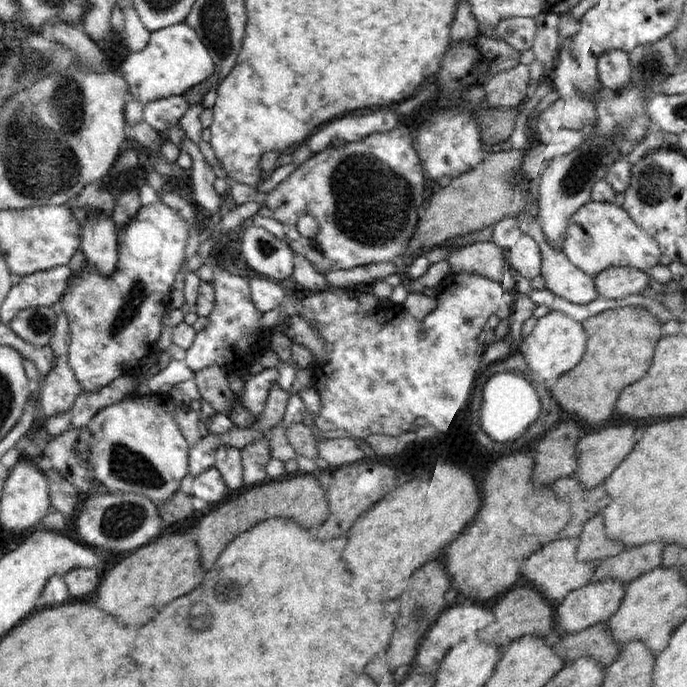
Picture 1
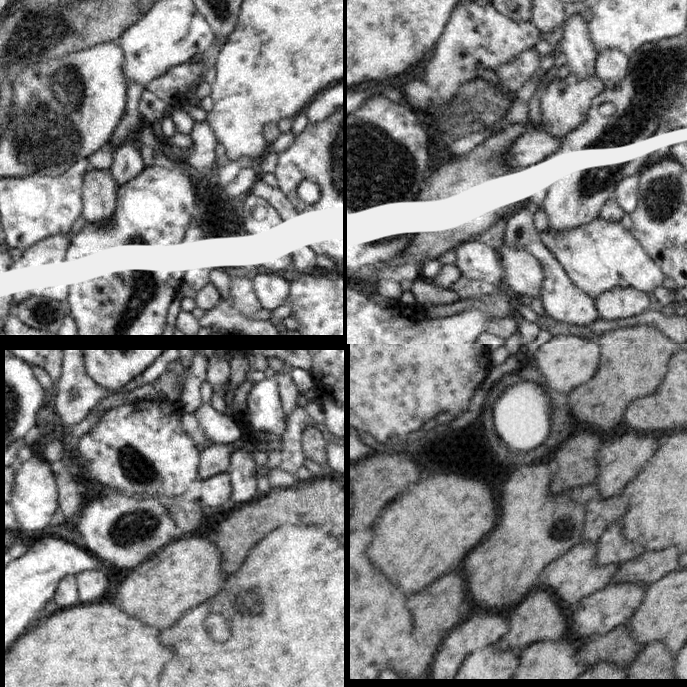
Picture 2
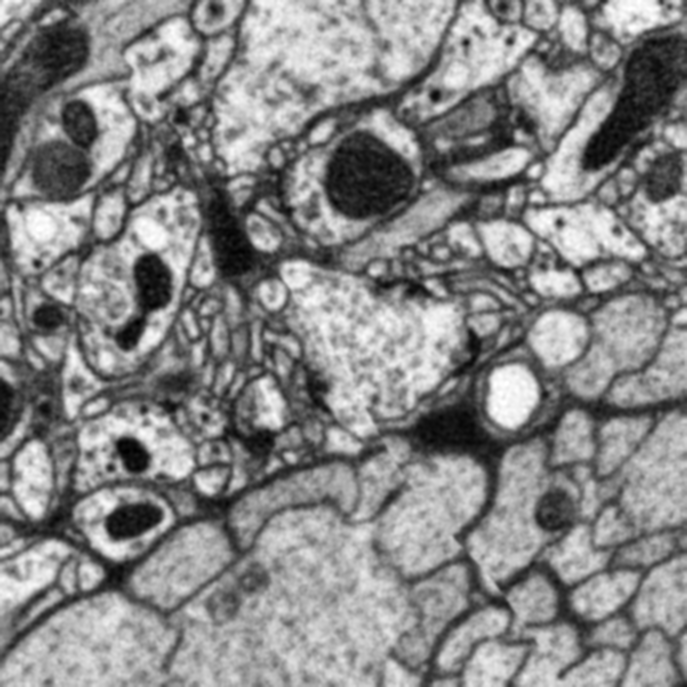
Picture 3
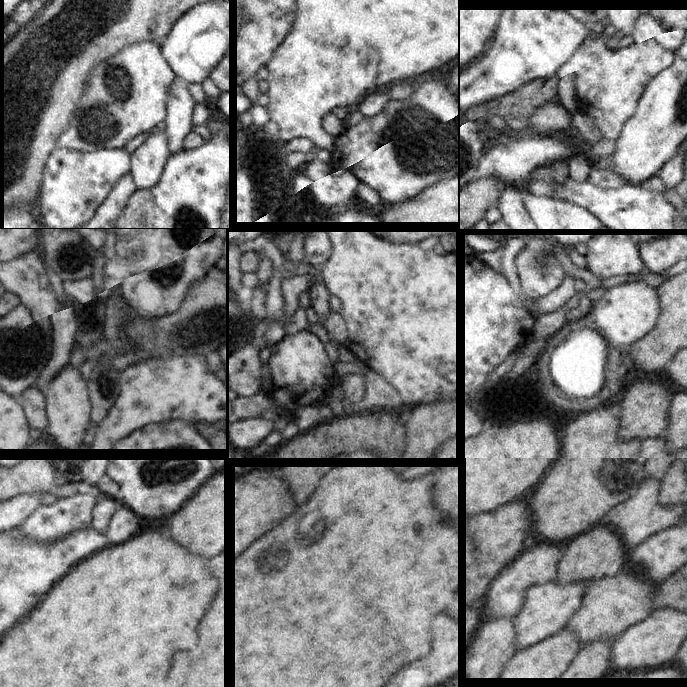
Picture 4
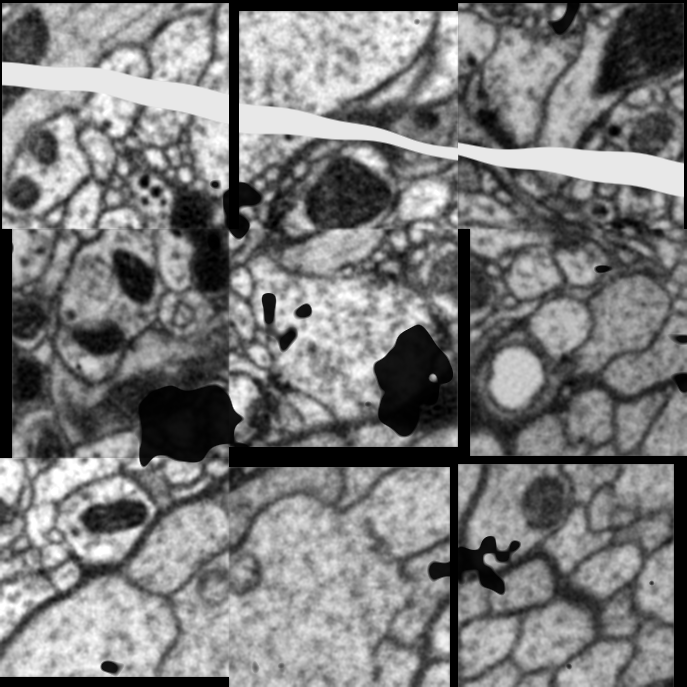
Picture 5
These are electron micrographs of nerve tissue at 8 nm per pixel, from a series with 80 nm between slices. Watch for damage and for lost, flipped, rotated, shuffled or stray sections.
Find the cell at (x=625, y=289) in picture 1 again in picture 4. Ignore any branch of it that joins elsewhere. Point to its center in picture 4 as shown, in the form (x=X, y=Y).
(x=659, y=255)

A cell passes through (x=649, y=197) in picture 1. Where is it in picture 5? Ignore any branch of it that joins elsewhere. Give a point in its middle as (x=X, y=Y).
(x=652, y=139)

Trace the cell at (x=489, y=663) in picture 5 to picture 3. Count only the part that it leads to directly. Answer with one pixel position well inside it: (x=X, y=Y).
(x=493, y=665)

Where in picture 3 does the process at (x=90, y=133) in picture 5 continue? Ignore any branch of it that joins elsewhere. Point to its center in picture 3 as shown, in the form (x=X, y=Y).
(x=139, y=187)

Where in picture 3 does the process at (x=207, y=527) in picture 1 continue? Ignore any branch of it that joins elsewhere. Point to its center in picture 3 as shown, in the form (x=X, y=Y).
(x=335, y=482)

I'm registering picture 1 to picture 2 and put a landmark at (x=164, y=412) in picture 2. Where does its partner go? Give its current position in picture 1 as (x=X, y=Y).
(x=154, y=407)

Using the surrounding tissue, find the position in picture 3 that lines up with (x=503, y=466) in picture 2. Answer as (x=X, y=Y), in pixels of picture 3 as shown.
(x=488, y=449)

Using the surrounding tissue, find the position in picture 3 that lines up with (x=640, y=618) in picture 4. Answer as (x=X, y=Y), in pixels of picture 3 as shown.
(x=587, y=653)

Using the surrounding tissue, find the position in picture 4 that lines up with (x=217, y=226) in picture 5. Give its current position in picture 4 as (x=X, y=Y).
(x=295, y=170)

